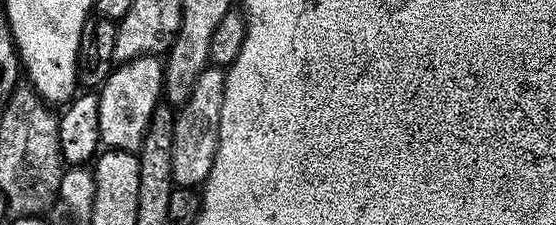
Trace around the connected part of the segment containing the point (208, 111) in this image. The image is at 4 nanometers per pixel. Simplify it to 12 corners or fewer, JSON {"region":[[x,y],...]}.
{"region":[[208,65],[178,107],[176,187],[202,187],[219,147],[224,71]]}

